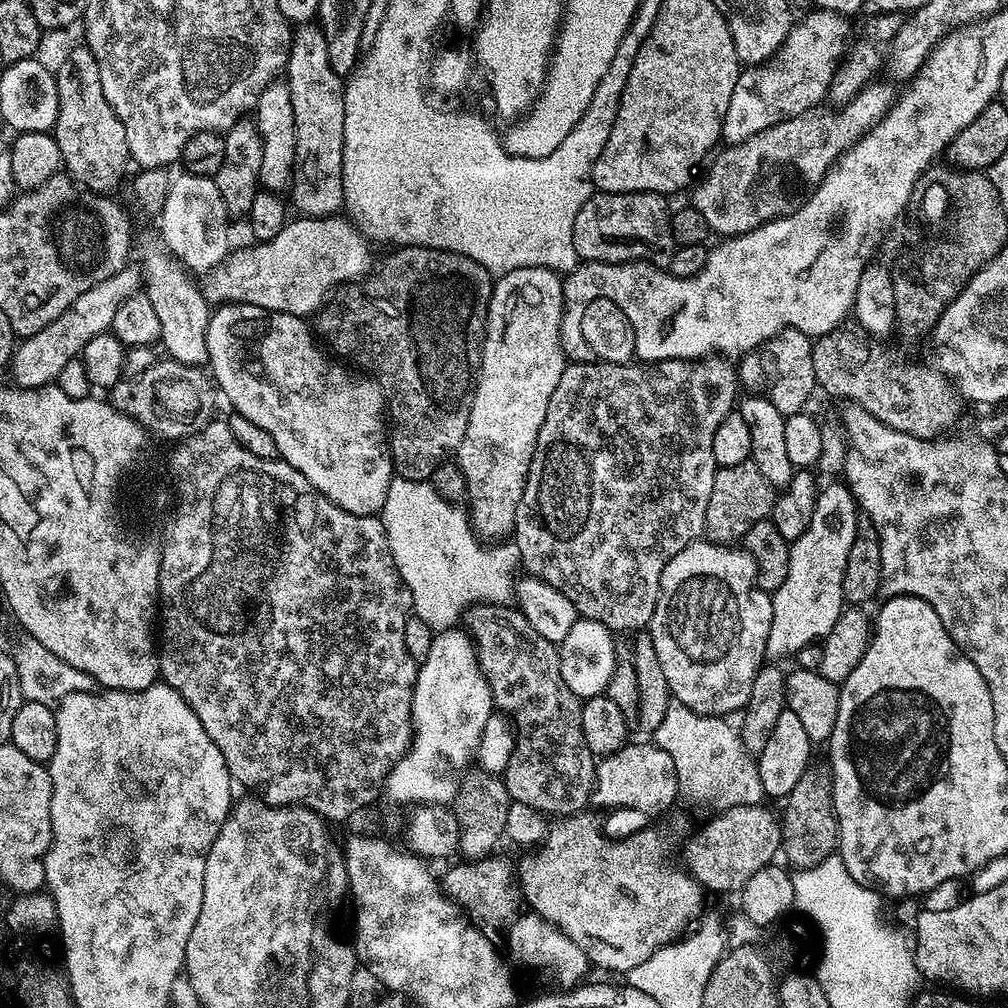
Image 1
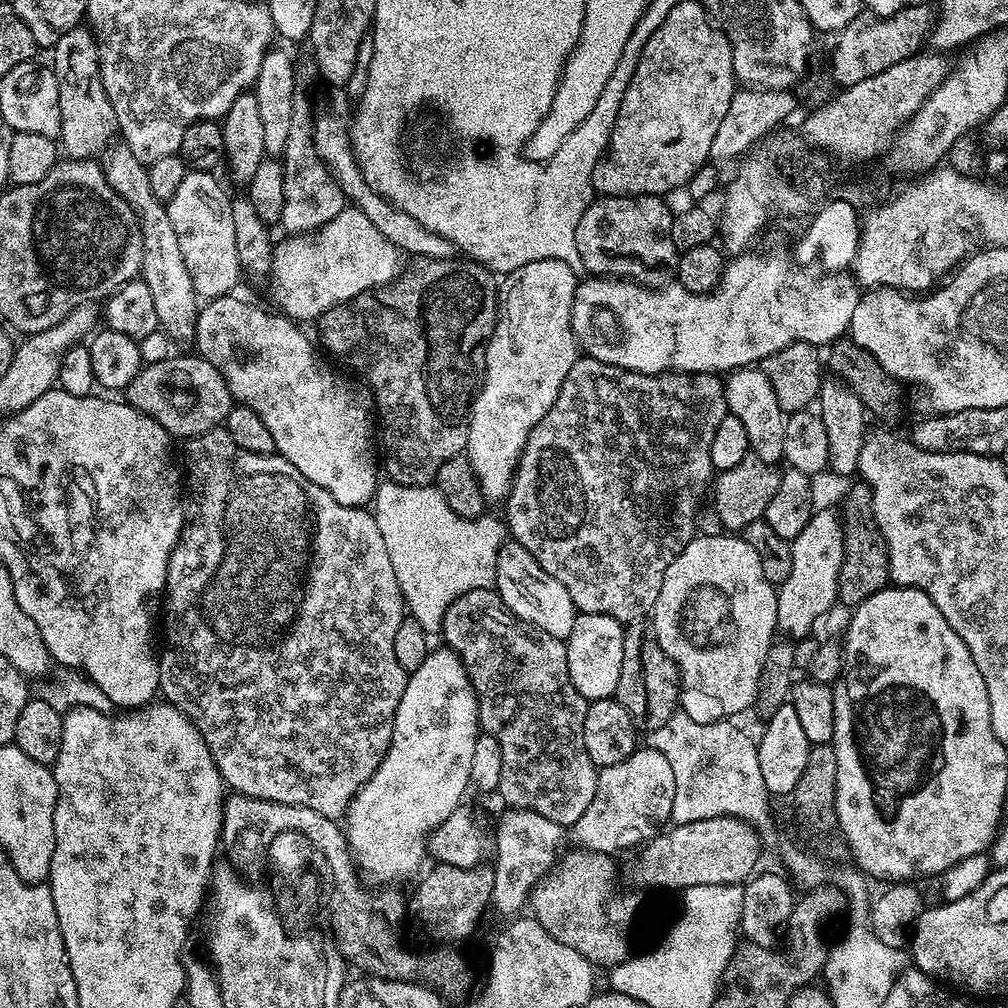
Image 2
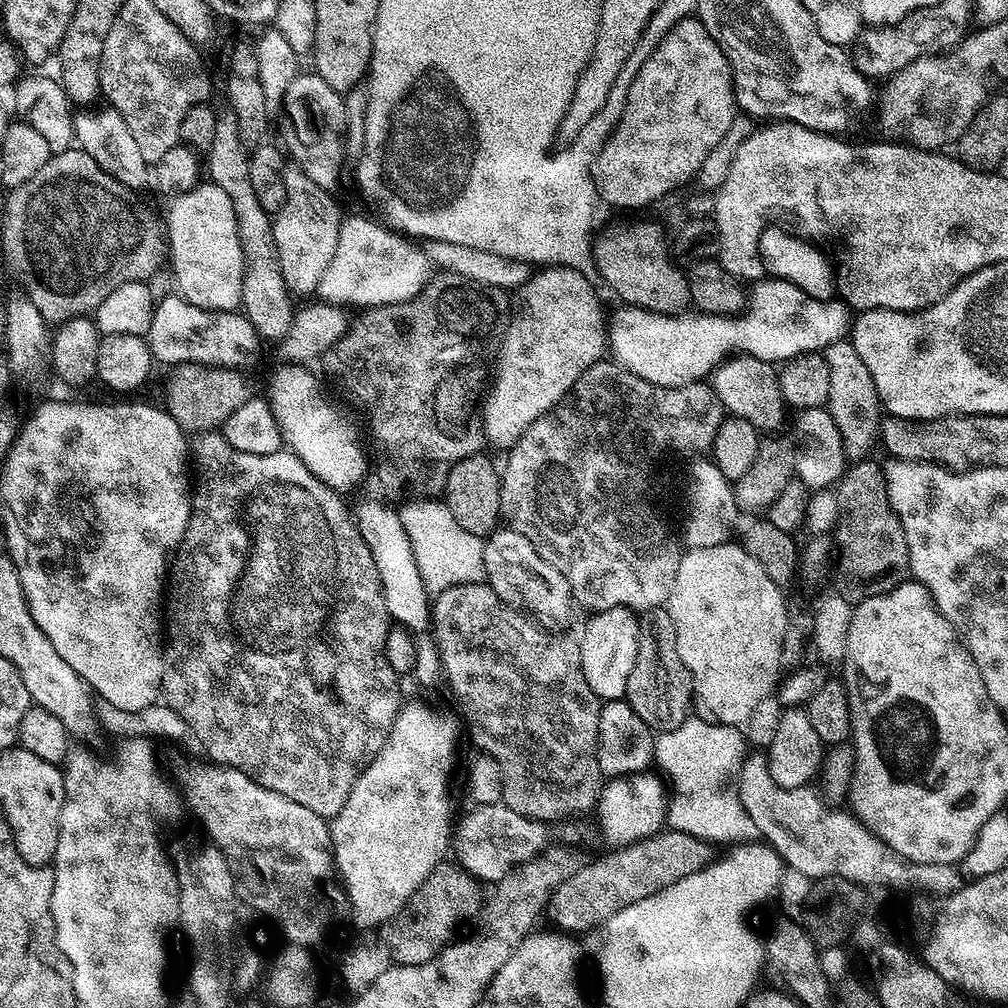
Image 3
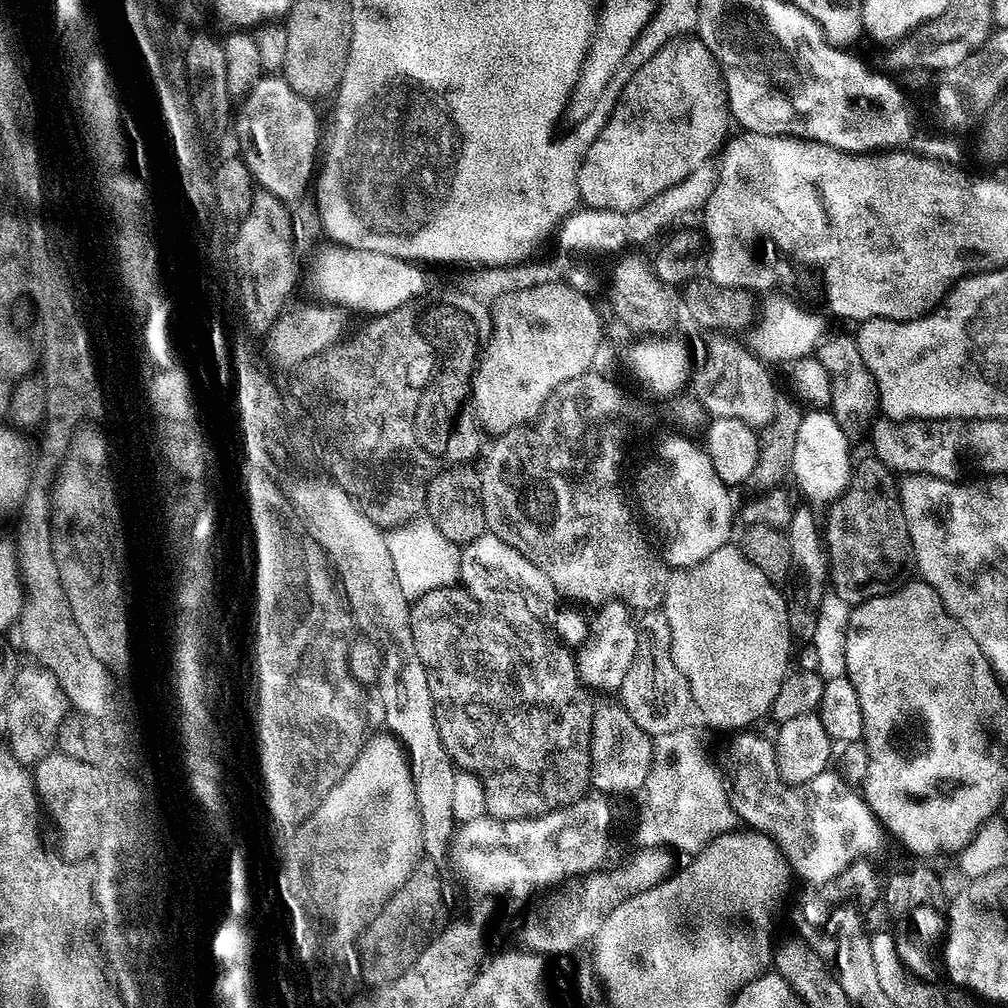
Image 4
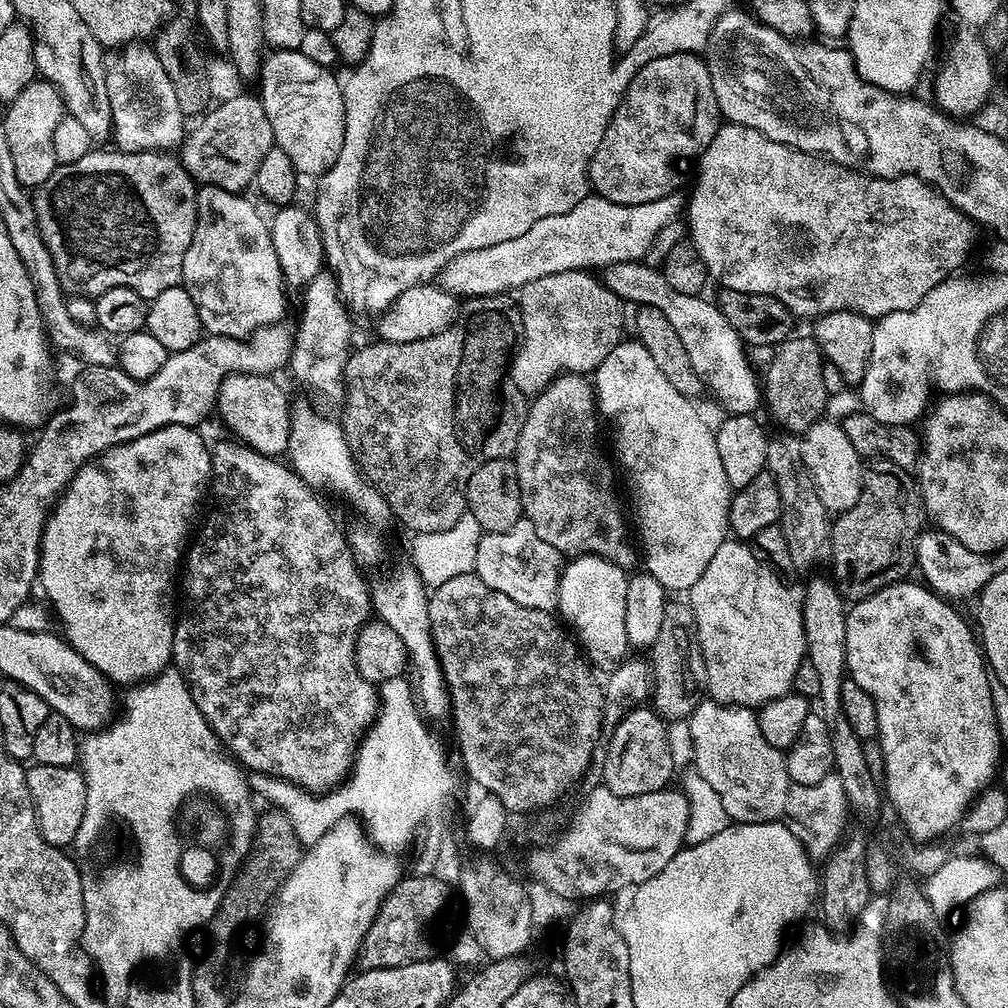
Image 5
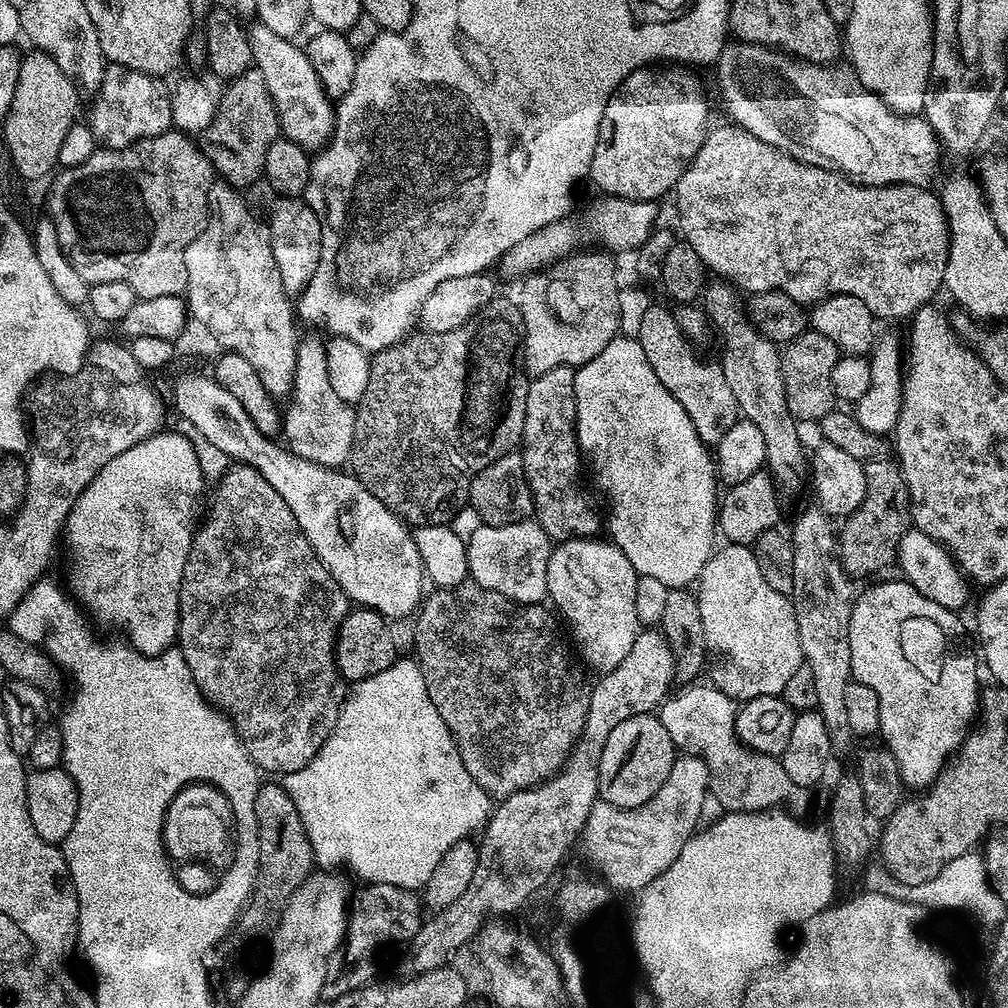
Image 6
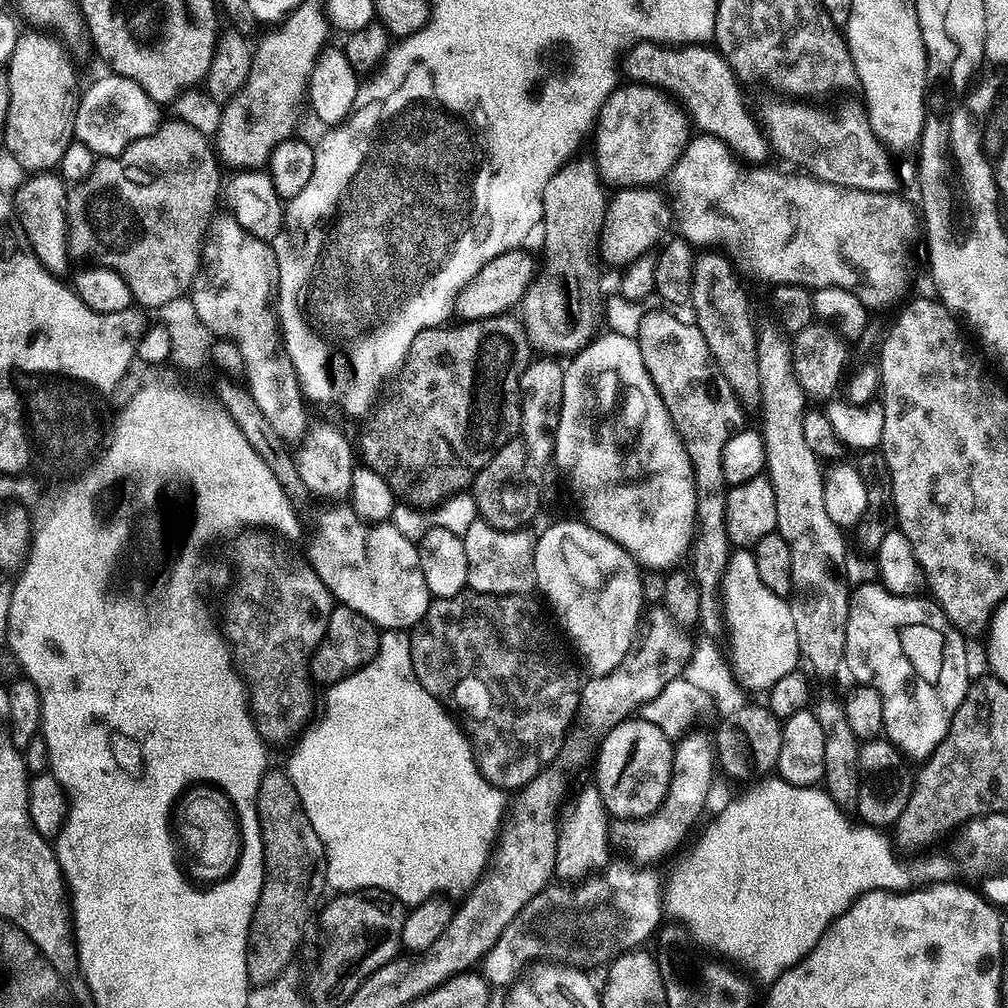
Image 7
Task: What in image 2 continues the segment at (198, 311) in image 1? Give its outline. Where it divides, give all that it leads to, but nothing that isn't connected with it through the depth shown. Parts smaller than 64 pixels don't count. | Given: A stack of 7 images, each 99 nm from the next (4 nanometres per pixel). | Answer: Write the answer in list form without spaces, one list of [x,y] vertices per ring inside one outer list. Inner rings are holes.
[[[116,143],[107,149],[102,167],[106,182],[110,182],[114,191],[136,211],[142,230],[140,276],[146,286],[150,286],[150,295],[154,298],[154,310],[158,310],[158,322],[162,332],[172,340],[191,341],[196,335],[198,297],[193,283],[190,282],[186,262],[182,258],[182,246],[178,246],[178,234],[174,234],[174,226],[170,223],[167,203],[158,199],[154,190],[150,190],[147,167],[138,162],[138,158],[134,158],[127,144]]]

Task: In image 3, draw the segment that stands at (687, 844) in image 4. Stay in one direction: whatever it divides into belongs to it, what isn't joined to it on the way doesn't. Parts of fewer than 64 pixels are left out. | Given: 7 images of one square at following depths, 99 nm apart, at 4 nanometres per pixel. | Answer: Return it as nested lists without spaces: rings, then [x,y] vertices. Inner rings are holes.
[[[689,718],[674,730],[655,737],[655,765],[666,772],[671,789],[674,788],[666,820],[675,831],[713,843],[757,843],[761,839],[758,826],[741,802],[740,776],[748,750],[740,731],[730,724],[711,724],[709,720]]]

